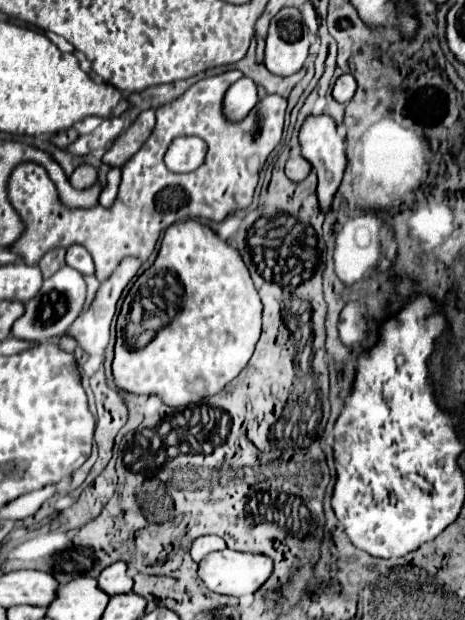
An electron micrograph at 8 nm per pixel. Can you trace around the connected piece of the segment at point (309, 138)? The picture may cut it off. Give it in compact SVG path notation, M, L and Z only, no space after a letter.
M311 114L305 118L303 126L301 126L301 132L299 132L299 144L301 144L301 154L303 158L307 158L313 166L313 170L317 172L319 176L319 186L317 186L317 196L319 196L319 206L323 208L323 212L331 206L331 200L333 200L333 194L337 192L339 184L341 184L341 178L343 178L343 172L345 172L345 164L347 164L347 158L345 158L345 144L343 144L343 138L337 134L337 124L331 116L327 114Z

